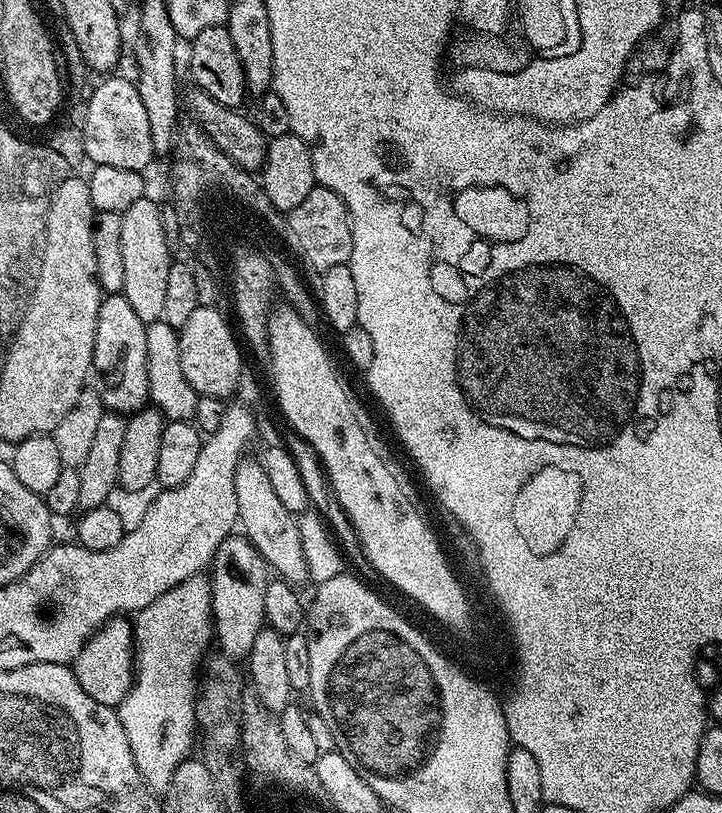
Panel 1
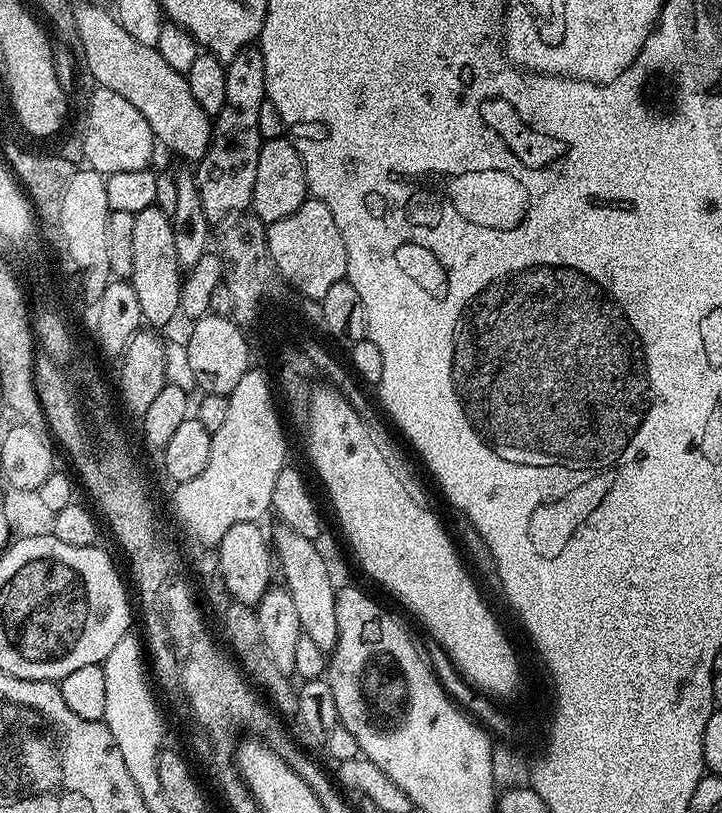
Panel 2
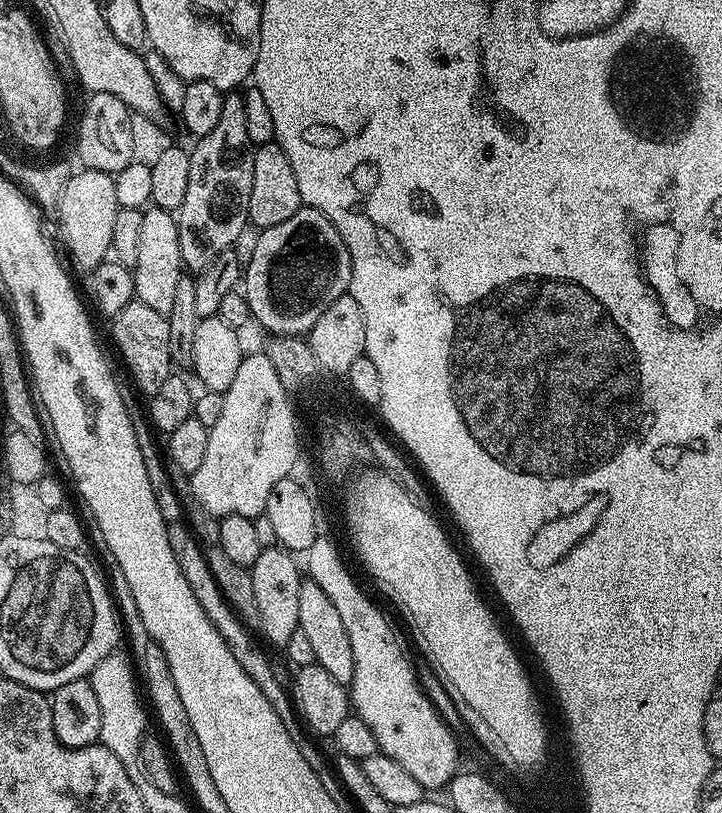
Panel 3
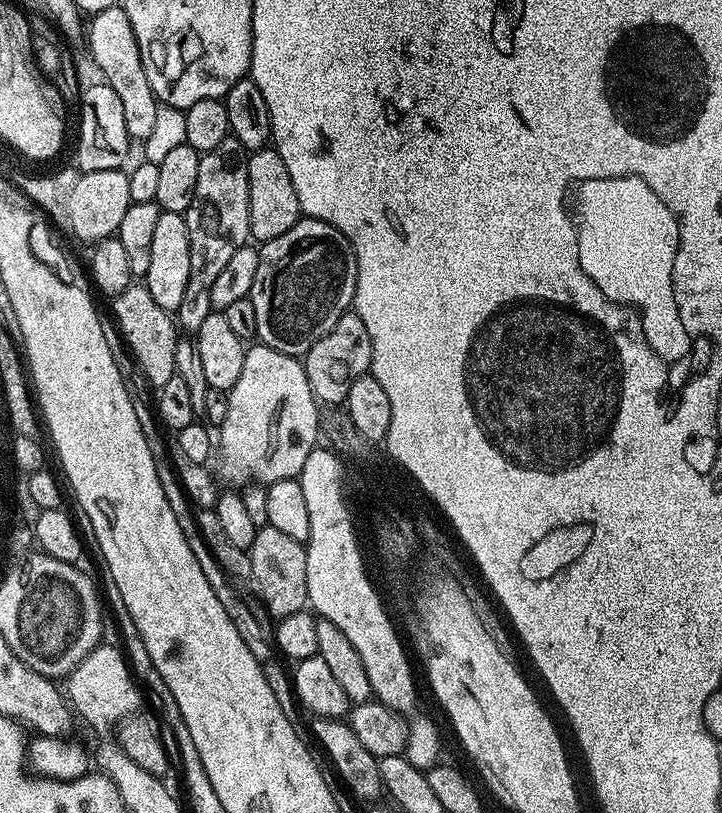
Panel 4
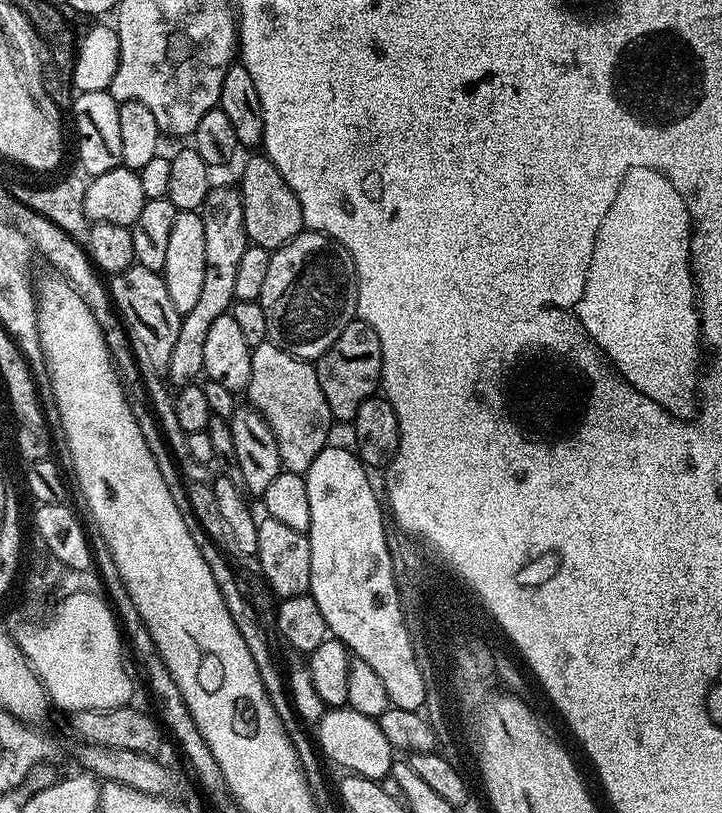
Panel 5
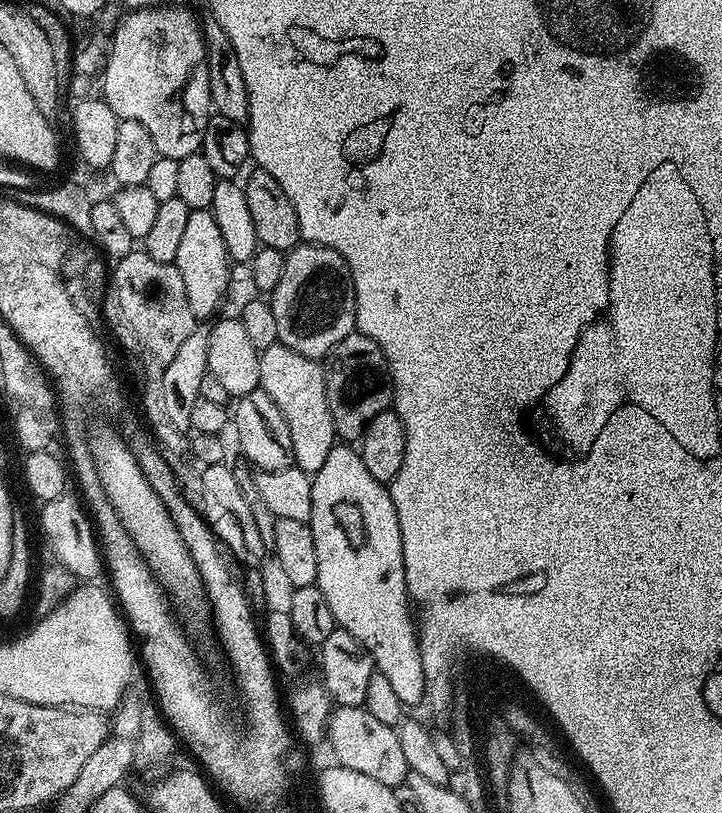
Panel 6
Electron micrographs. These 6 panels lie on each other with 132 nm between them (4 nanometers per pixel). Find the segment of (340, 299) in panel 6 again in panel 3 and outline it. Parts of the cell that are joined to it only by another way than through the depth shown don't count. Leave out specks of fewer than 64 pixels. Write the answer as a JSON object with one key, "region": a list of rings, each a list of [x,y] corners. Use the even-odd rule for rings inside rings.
{"region":[[[307,206],[299,208],[291,218],[286,218],[286,222],[263,229],[257,236],[260,237],[252,248],[252,257],[242,268],[242,291],[249,304],[251,319],[260,323],[273,337],[303,337],[311,332],[314,322],[326,314],[326,306],[350,289],[352,261],[350,250],[346,250],[346,240],[338,234],[333,220]]]}

